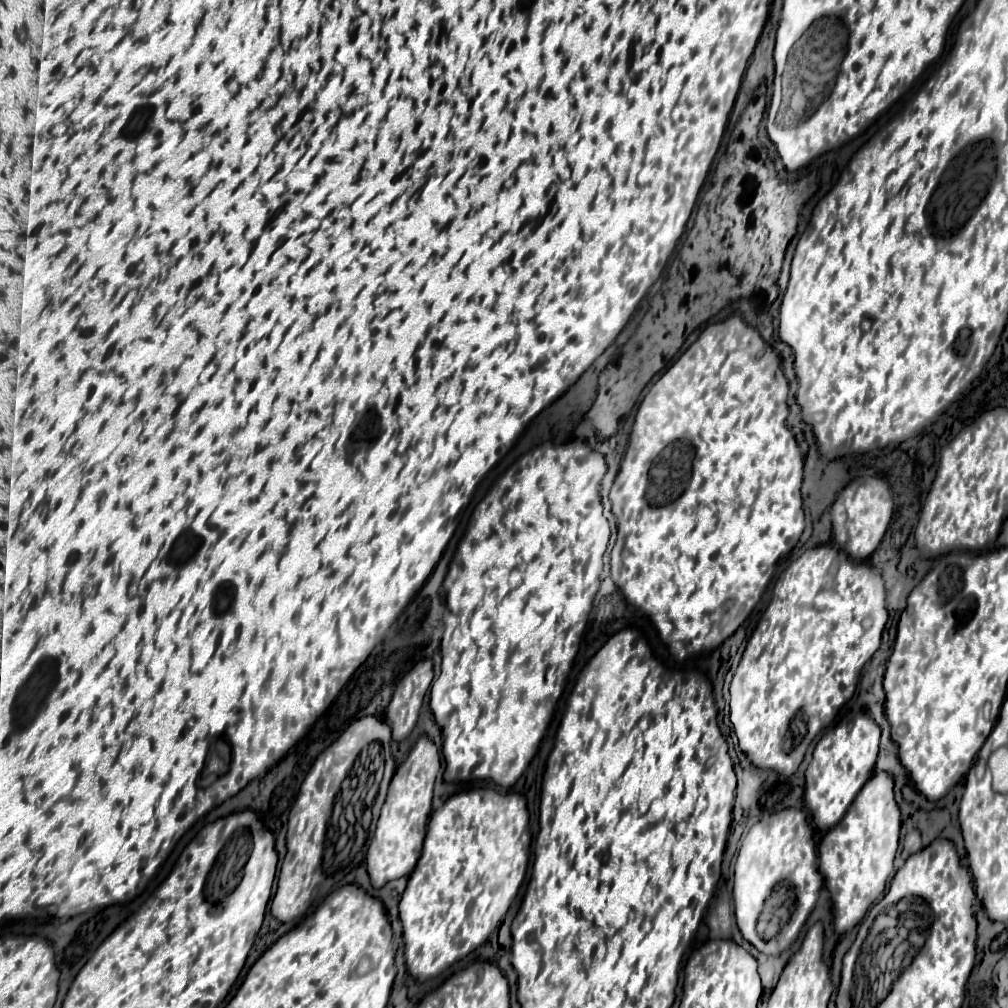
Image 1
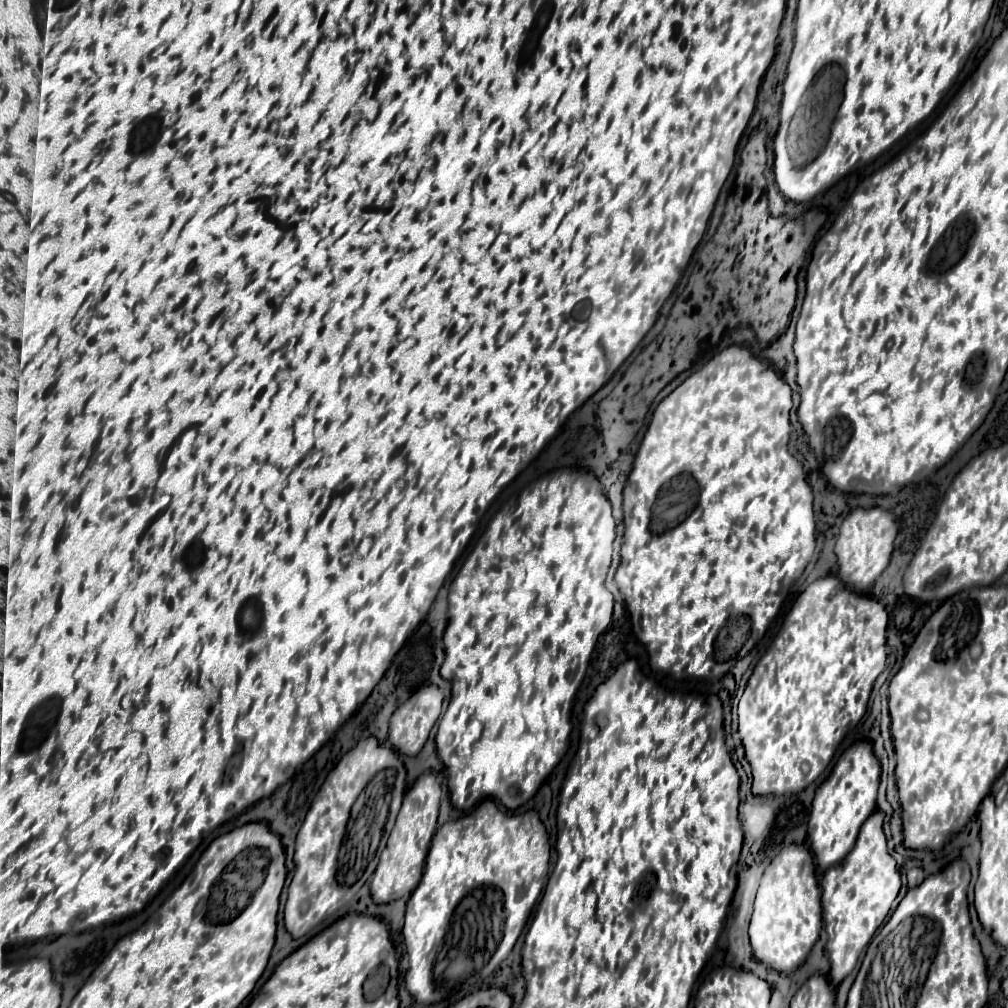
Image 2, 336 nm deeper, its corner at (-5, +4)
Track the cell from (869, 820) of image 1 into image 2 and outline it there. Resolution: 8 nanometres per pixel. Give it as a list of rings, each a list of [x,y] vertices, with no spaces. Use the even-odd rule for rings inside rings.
[[[881,809],[871,813],[871,819],[867,819],[867,823],[863,823],[859,831],[859,839],[851,849],[851,855],[847,855],[847,859],[843,859],[841,863],[829,867],[821,879],[821,907],[825,931],[829,935],[827,955],[831,961],[829,977],[833,985],[839,985],[843,977],[853,971],[861,951],[867,947],[873,933],[885,921],[901,889],[901,875],[897,871],[897,863],[887,851],[883,819],[885,813]]]

